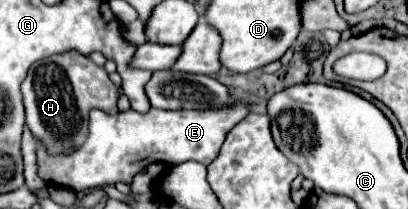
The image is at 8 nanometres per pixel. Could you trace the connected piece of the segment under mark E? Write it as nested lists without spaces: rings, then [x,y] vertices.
[[[236,98],[232,100],[232,108],[210,108],[204,112],[196,110],[172,112],[150,108],[146,114],[128,110],[110,116],[102,110],[92,110],[88,140],[72,156],[50,156],[46,148],[38,144],[40,176],[50,184],[60,184],[76,192],[84,192],[88,188],[112,186],[120,180],[130,184],[132,178],[150,162],[160,162],[160,154],[164,154],[166,164],[196,160],[208,166],[218,156],[218,150],[224,142],[228,128],[238,124],[248,114],[250,102]]]

